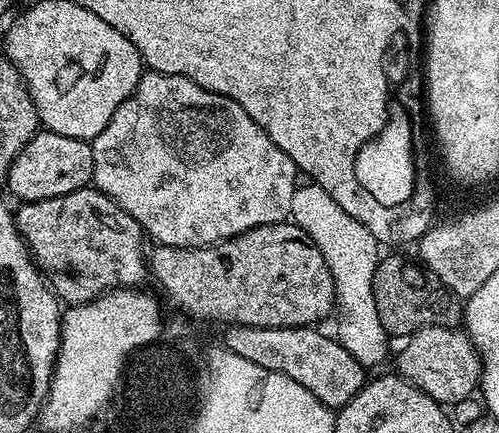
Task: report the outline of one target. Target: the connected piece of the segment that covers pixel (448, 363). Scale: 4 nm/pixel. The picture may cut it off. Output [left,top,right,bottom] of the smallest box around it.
[395,325,483,405]

